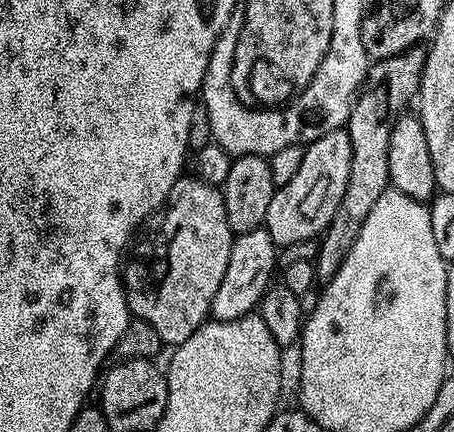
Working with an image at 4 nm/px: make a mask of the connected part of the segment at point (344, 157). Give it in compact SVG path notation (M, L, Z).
M345 129L318 134L305 147L303 162L299 164L295 177L274 190L271 205L267 208L263 226L271 233L278 248L305 243L316 231L321 233L326 230L345 196L347 177L351 177L352 156L351 137Z

